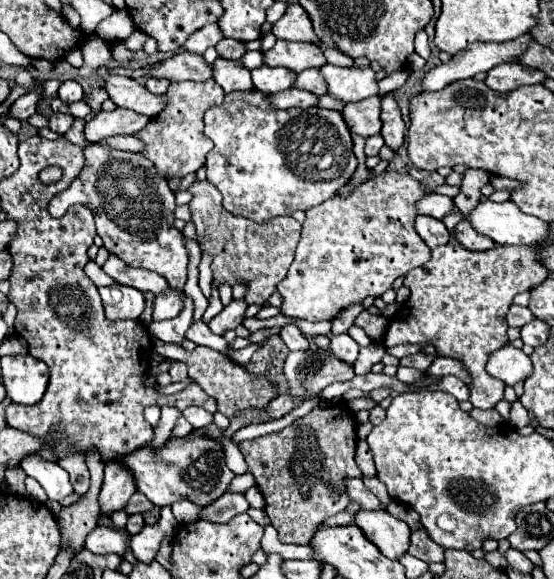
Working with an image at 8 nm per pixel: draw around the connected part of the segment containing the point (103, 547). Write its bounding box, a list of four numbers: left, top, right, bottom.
[85,526,127,554]

